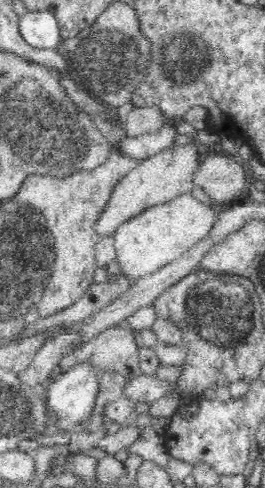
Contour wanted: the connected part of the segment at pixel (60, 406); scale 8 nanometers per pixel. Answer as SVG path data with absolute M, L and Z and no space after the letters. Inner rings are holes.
M80 360L65 372L60 372L52 377L46 393L47 404L51 407L53 414L60 419L60 428L65 431L73 431L80 421L86 421L97 403L99 397L101 371L95 368L93 361Z

